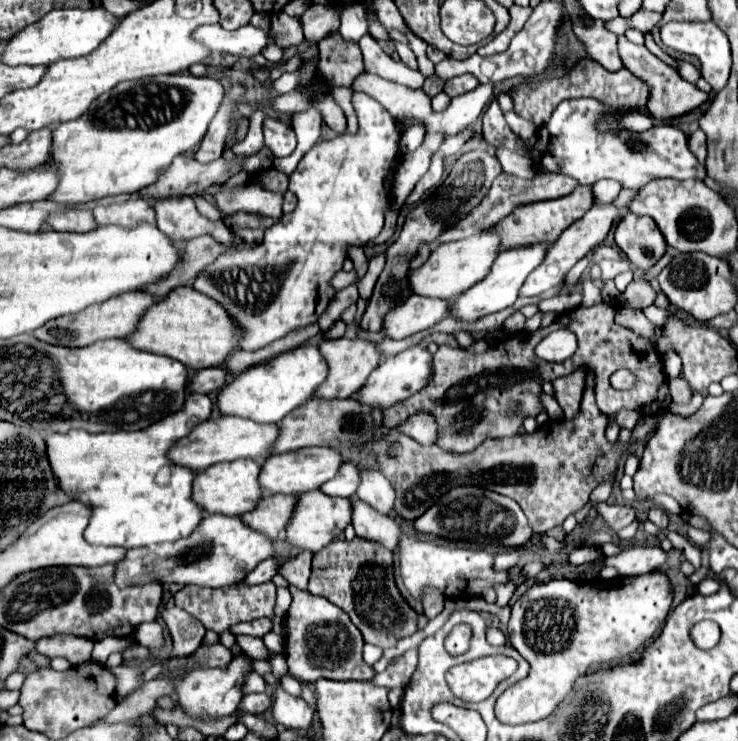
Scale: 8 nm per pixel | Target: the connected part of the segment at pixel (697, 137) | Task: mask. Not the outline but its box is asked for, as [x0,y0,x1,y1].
[690,130,706,162]

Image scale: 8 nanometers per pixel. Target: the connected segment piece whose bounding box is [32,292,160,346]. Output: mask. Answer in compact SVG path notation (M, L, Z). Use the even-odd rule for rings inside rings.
M126 292L102 304L92 304L90 308L84 308L74 316L60 316L58 320L48 320L42 328L36 328L32 336L54 346L88 346L88 344L94 344L96 340L126 338L136 330L136 324L140 316L146 312L146 308L156 304L158 300L160 300L158 296L152 296L146 292Z

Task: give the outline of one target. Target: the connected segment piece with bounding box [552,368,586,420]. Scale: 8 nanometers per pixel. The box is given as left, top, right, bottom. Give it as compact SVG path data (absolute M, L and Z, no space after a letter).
M578 368L578 372L572 372L570 376L558 378L552 382L554 396L556 396L558 404L562 406L566 420L574 418L574 414L578 412L578 406L582 400L580 396L584 392L584 376L586 376L584 368Z

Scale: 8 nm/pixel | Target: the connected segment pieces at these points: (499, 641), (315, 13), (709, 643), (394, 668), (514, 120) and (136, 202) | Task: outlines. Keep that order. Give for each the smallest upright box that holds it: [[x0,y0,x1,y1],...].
[[486,626,506,646],[300,4,340,42],[692,622,720,648],[372,650,418,690],[506,112,538,142],[92,198,156,228]]

